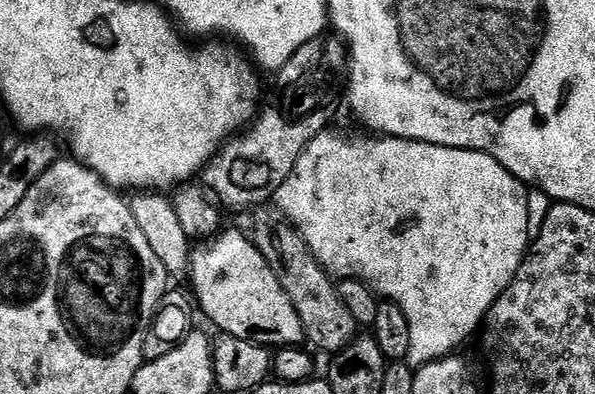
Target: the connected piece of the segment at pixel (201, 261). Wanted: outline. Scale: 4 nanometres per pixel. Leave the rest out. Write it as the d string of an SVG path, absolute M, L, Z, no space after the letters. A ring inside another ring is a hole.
M236 230L219 232L209 242L193 250L188 266L188 282L194 288L194 297L202 308L202 313L215 325L215 330L232 335L236 339L251 341L267 347L294 347L300 341L300 326L298 316L288 299L286 292L278 286L278 281L266 265L265 259L249 236L246 237Z

